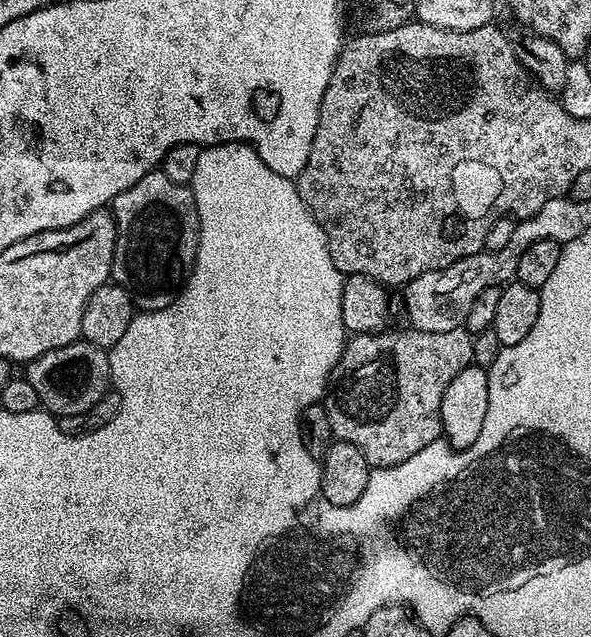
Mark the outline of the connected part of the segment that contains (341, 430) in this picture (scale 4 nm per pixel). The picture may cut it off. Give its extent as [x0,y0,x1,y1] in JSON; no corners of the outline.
[322,327,473,469]

